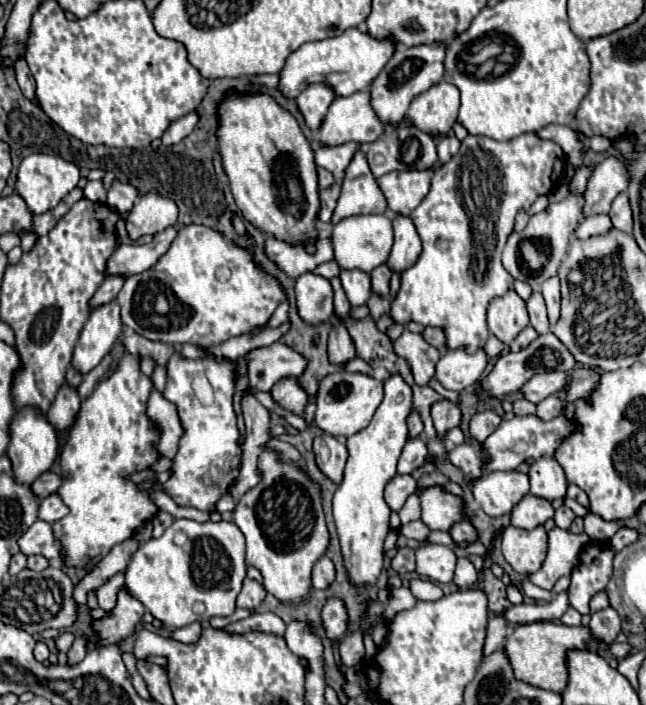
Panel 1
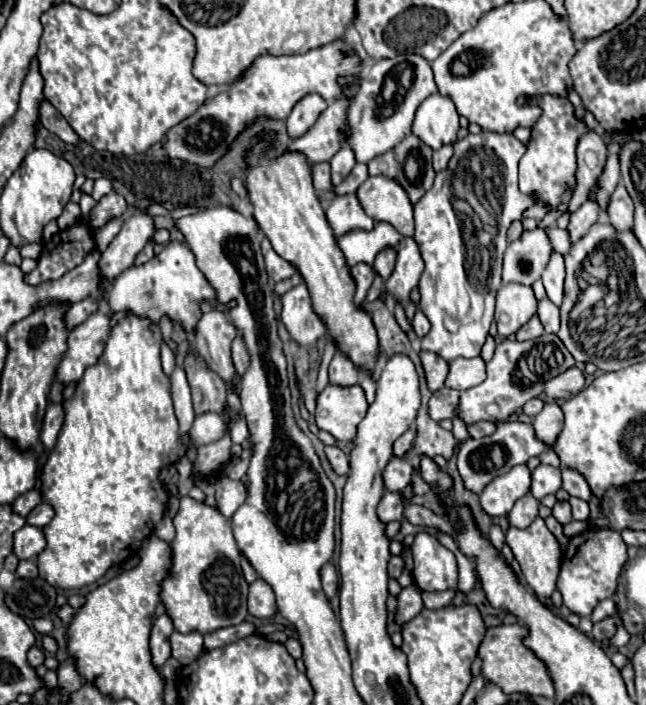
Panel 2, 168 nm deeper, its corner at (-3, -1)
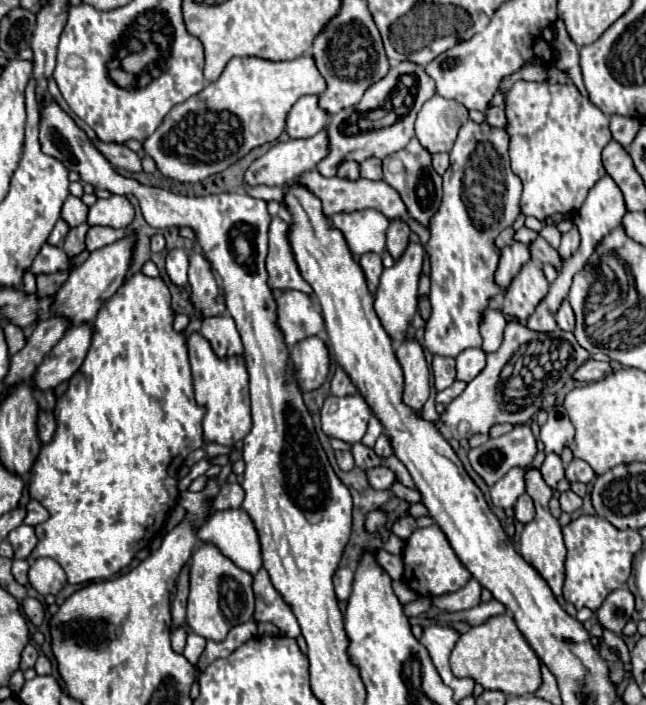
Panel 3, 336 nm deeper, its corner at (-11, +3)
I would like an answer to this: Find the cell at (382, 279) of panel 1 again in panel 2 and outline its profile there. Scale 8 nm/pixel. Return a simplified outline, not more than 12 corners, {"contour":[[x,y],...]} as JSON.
{"contour":[[395,250],[379,252],[373,270],[387,280],[395,266]]}

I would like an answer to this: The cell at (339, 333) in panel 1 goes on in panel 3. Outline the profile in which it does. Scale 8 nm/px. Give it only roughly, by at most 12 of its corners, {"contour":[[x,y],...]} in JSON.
{"contour":[[337,366],[333,374],[331,394],[351,396],[357,388]]}

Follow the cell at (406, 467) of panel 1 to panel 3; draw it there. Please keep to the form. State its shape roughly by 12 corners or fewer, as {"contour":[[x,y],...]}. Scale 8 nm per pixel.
{"contour":[[385,466],[367,470],[371,488],[385,490],[395,474]]}

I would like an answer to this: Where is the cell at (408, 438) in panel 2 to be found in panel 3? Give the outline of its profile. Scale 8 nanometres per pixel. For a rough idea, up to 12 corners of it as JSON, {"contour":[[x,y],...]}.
{"contour":[[385,434],[377,438],[373,450],[377,456],[391,456],[389,438]]}

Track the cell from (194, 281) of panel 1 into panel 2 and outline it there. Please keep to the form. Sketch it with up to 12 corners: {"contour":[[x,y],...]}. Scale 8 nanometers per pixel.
{"contour":[[171,240],[147,264],[127,268],[107,296],[113,312],[187,334],[217,292],[187,242]]}

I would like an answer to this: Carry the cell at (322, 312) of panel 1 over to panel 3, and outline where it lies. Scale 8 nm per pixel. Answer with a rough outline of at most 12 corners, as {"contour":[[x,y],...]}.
{"contour":[[307,294],[277,298],[277,320],[287,346],[323,332],[323,318]]}

